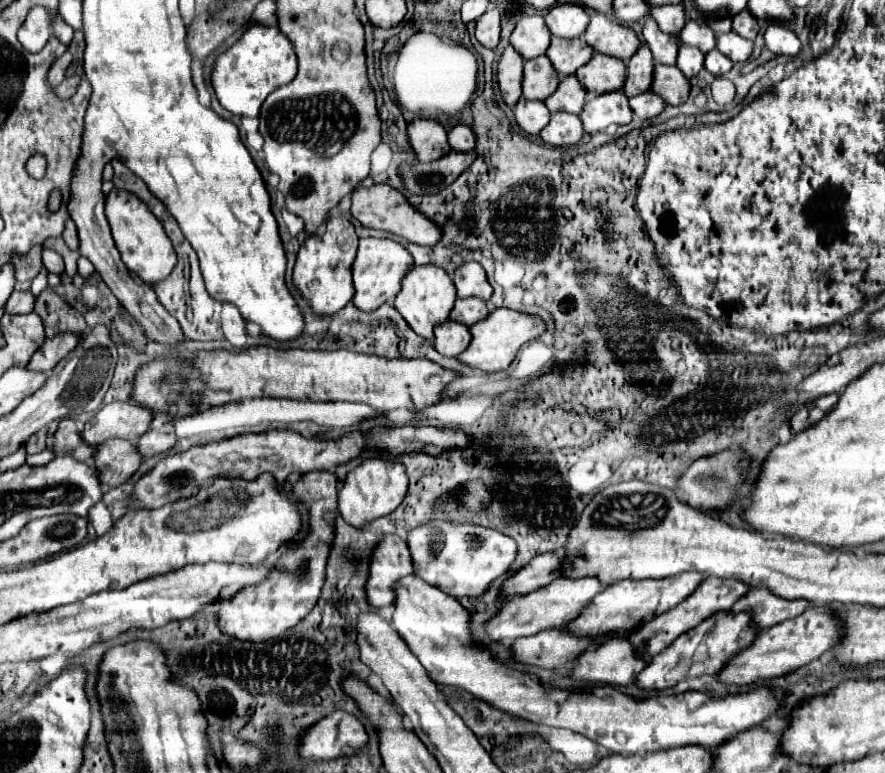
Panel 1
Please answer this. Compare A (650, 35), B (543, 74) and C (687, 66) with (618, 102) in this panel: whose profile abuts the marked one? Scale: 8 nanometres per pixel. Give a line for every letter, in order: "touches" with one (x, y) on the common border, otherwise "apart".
A: apart
B: apart
C: apart

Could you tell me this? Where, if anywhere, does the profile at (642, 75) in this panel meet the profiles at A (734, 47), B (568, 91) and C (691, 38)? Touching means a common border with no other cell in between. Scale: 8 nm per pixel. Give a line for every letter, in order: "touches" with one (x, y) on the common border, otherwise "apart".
A: apart
B: apart
C: apart

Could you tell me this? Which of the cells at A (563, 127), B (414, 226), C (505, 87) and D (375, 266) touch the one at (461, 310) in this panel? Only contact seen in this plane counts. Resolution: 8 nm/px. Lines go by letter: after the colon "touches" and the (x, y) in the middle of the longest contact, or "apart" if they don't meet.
A: apart
B: apart
C: apart
D: apart

